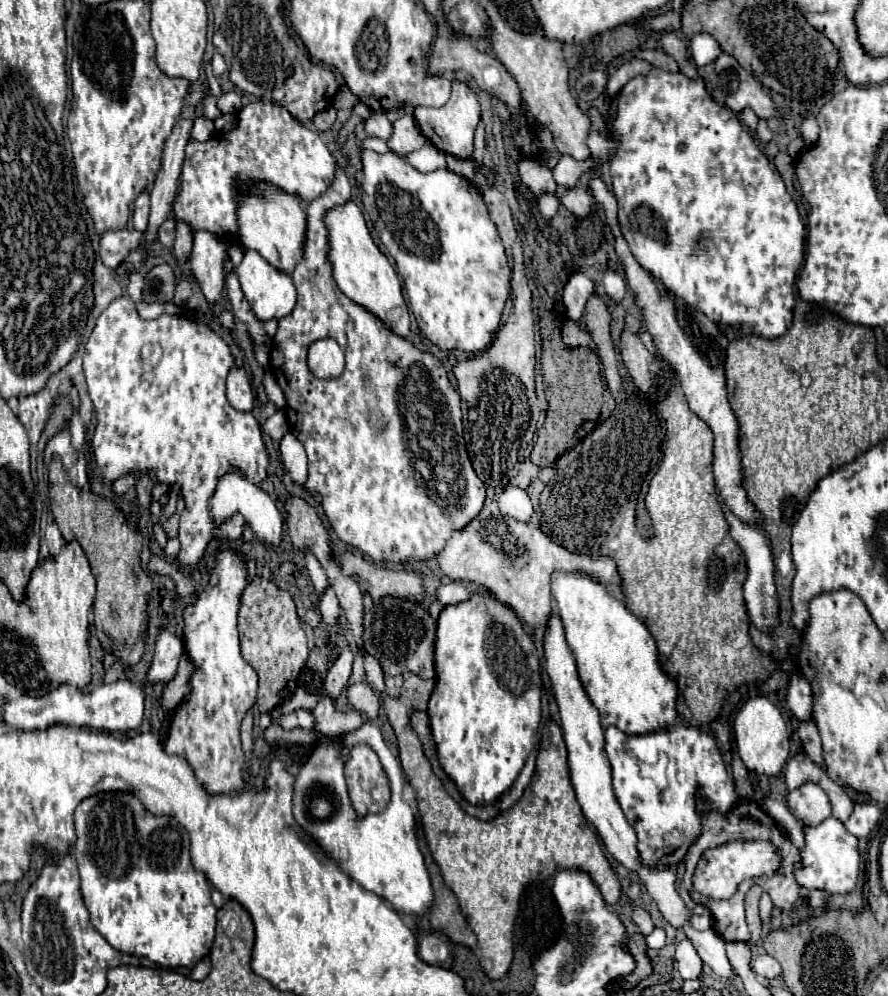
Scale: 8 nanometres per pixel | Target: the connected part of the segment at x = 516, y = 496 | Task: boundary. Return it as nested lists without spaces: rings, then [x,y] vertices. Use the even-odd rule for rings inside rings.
[[[522,488],[504,490],[504,494],[498,500],[498,506],[500,506],[500,512],[504,516],[510,516],[510,518],[520,520],[520,522],[528,522],[534,514],[532,502],[530,502],[526,490],[522,490]]]

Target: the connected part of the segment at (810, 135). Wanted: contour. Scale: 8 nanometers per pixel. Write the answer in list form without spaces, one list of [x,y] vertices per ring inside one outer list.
[[[806,116],[800,124],[800,136],[806,140],[806,144],[814,144],[818,140],[818,122],[814,116]]]

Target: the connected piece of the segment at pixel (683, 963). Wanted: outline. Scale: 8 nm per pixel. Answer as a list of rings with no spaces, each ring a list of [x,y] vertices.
[[[682,940],[676,948],[676,966],[682,976],[682,980],[696,980],[702,972],[702,960],[696,954],[694,946],[690,940]]]

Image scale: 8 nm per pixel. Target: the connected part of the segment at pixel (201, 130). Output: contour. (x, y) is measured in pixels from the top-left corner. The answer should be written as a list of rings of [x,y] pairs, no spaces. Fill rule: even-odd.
[[[204,116],[196,118],[196,124],[194,124],[194,128],[192,128],[190,138],[196,140],[196,142],[204,142],[204,140],[208,140],[212,134],[214,134],[214,122],[208,120],[208,118],[204,118]]]

